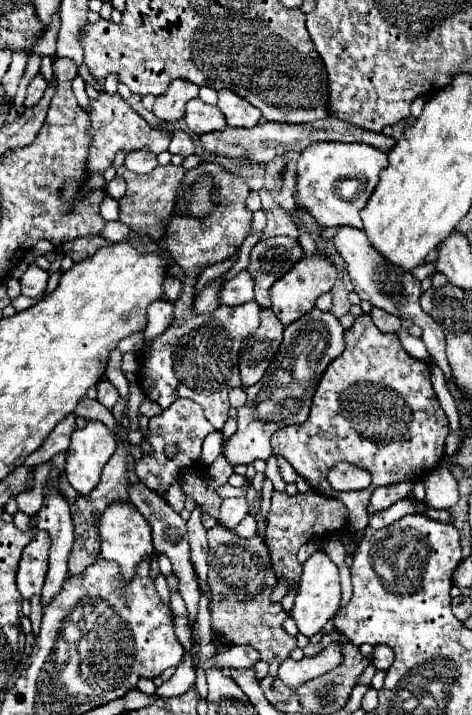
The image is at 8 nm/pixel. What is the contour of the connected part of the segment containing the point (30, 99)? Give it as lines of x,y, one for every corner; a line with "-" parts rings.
36,75
36,77
32,79
32,83
28,85
28,95
26,95
26,101
24,101
24,105
26,105
26,107
32,107
32,105
36,105
36,103
40,101
40,97
44,95
46,87
48,87
48,81
46,81
42,75

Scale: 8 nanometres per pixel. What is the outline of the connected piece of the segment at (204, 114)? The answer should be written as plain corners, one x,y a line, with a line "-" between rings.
192,99
186,105
186,115
184,115
186,125
190,127
190,131
194,131
196,135
200,133
208,133
208,131
220,131
226,129
226,119
220,113
220,109
216,105
208,105
202,99

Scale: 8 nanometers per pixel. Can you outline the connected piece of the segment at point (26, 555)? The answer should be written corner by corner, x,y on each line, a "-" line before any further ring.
38,531
22,553
16,585
24,599
32,599
42,591
48,571
48,549
50,549
50,535
46,531

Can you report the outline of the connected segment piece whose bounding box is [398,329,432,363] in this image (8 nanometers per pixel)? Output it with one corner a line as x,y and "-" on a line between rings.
402,329
402,331
398,333
398,337
400,337
400,341
402,341
404,349
406,349
414,359
424,361
424,363
432,363
432,359
430,359
430,355
428,355
428,351
426,351
424,343
420,341
420,337
412,337
406,329

